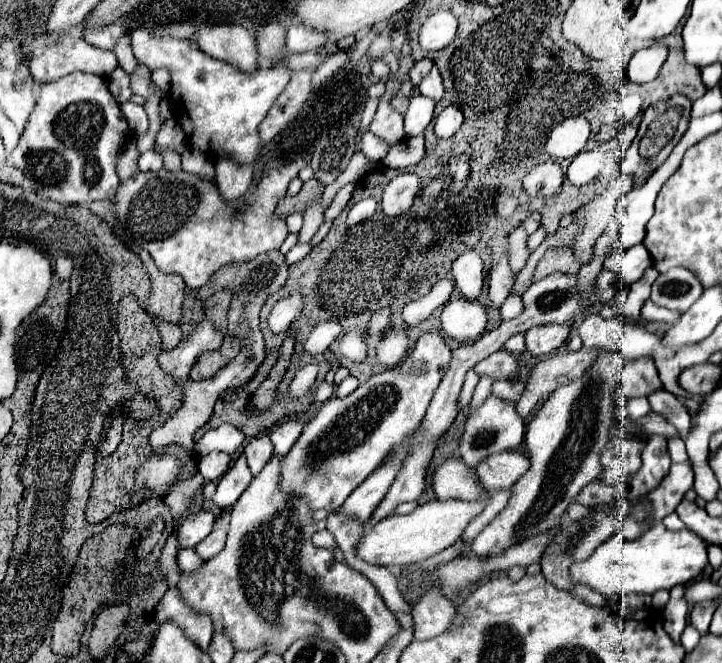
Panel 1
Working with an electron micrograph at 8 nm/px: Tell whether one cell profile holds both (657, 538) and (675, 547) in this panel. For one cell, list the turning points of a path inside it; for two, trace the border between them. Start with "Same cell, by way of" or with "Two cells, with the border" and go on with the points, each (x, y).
Same cell, by way of (666, 543)

